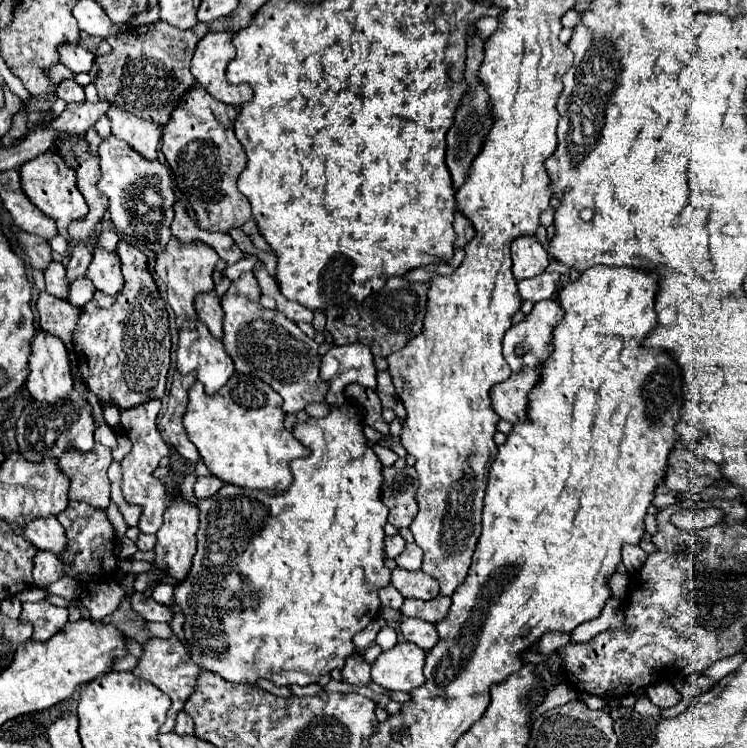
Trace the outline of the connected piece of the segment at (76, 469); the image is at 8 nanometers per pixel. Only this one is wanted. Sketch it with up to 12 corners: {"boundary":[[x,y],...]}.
{"boundary":[[111,448],[67,450],[59,466],[71,478],[69,500],[107,508]]}

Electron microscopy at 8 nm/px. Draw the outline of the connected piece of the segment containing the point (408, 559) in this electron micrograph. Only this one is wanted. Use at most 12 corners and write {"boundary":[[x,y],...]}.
{"boundary":[[407,544],[395,560],[399,568],[419,570],[423,552]]}

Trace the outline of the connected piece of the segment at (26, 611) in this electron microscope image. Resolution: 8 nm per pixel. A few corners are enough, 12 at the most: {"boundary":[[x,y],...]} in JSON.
{"boundary":[[25,602],[21,620],[33,640],[49,640],[67,624],[67,608]]}

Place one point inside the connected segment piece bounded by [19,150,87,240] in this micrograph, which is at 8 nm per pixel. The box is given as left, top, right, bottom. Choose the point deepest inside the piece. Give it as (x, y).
(49, 184)

